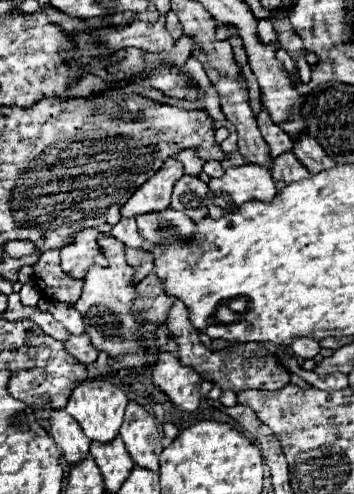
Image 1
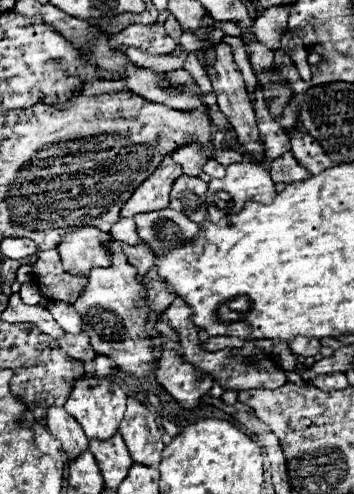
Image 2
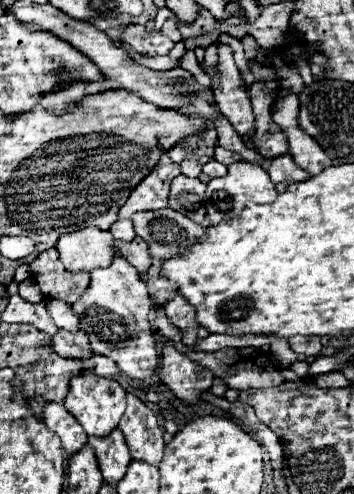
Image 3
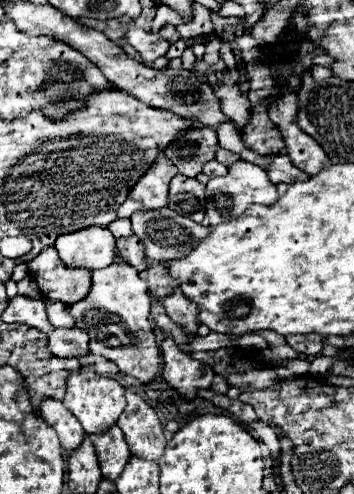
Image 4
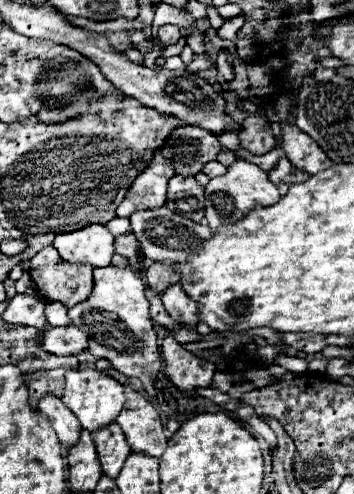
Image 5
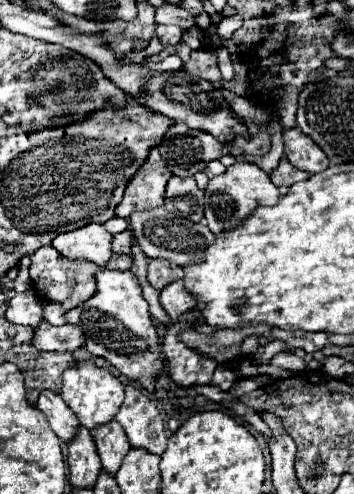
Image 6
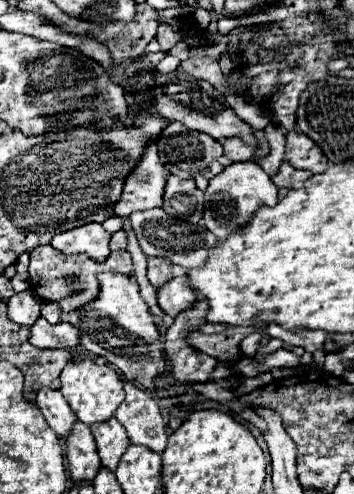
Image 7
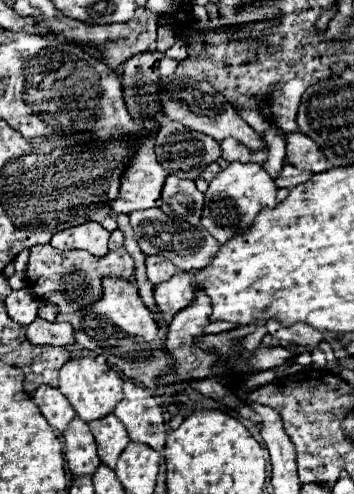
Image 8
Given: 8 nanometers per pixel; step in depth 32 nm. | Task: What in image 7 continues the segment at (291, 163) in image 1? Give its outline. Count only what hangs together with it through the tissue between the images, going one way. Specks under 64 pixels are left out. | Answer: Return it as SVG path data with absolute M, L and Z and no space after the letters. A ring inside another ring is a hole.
M286 160L280 164L280 168L278 168L278 172L272 176L272 182L278 186L278 188L292 188L296 182L300 182L300 180L306 180L306 178L310 178L312 174L308 172L308 170L296 170L296 168L292 168Z

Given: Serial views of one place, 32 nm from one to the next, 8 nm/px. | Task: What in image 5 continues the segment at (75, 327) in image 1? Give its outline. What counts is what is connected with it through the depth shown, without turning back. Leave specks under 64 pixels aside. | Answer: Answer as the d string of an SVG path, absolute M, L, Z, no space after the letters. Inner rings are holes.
M48 302L46 304L46 318L52 326L70 326L72 324L68 318L68 310L60 302Z

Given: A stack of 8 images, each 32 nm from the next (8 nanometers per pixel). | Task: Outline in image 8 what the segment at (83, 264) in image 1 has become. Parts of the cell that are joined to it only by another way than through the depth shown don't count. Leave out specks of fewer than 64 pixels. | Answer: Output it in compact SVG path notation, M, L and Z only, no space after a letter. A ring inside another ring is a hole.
M86 222L68 230L62 230L52 236L52 246L58 250L86 250L92 256L100 258L108 254L110 232L104 230L98 222Z

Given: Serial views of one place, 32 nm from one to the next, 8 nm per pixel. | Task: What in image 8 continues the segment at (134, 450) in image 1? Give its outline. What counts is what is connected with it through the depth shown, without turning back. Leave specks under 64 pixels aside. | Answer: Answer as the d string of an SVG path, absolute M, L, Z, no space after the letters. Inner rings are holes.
M126 380L124 400L116 406L114 416L126 426L132 442L146 444L158 452L164 450L166 428L164 428L162 410L146 388Z

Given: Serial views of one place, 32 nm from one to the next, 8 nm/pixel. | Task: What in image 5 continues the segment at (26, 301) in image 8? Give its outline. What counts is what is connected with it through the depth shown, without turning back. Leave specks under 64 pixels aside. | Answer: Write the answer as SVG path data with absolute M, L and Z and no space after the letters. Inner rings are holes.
M16 294L8 302L2 320L10 324L34 326L38 330L48 328L48 320L44 316L44 300L40 300L40 296L30 296L30 294Z

